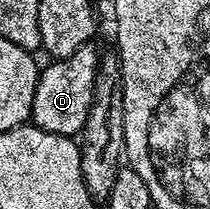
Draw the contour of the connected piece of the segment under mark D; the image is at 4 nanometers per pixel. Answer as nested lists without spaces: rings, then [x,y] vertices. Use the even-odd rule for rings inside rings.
[[[93,43],[80,46],[76,54],[68,54],[68,58],[63,60],[51,59],[50,65],[47,68],[45,65],[39,71],[30,111],[30,120],[35,128],[71,138],[81,133],[88,118],[88,110],[94,101],[94,83],[100,59],[99,49],[94,47]]]

